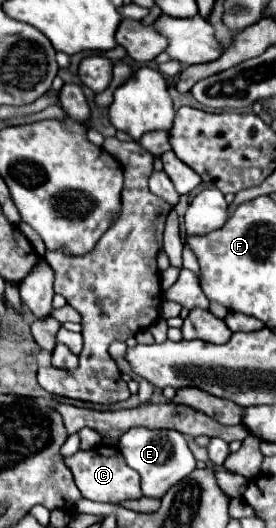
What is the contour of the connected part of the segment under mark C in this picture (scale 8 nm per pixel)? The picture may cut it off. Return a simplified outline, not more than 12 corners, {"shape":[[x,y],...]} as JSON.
{"shape":[[115,446],[65,458],[87,500],[141,498],[139,474]]}

